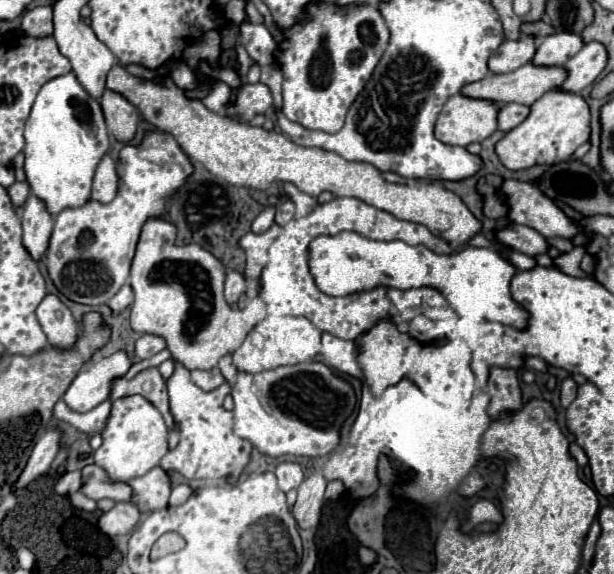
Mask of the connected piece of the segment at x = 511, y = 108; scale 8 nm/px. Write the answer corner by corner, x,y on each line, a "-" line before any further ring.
506,103
502,105
502,111
498,113
498,127
502,131
510,131
516,125
520,125
530,113
528,105
520,105
520,103

